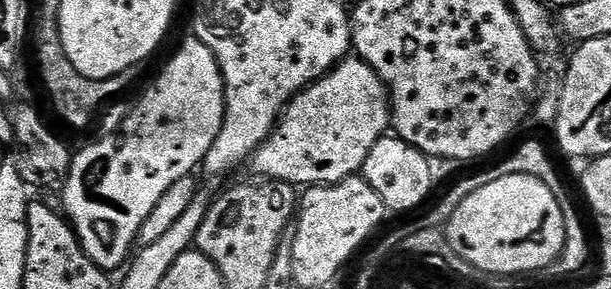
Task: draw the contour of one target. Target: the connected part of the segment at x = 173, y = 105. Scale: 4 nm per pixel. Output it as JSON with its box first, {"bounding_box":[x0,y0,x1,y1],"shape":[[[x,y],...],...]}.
{"bounding_box":[60,36,226,271],"shape":[[[193,36],[170,58],[162,75],[146,90],[138,107],[126,118],[122,126],[122,139],[110,147],[106,142],[94,142],[73,155],[70,173],[60,193],[65,217],[74,228],[78,243],[101,270],[121,271],[127,265],[138,241],[144,220],[160,204],[160,196],[176,184],[176,180],[191,177],[194,169],[206,160],[208,148],[216,140],[226,111],[226,91],[222,88],[222,73],[216,56],[200,39]]]}

